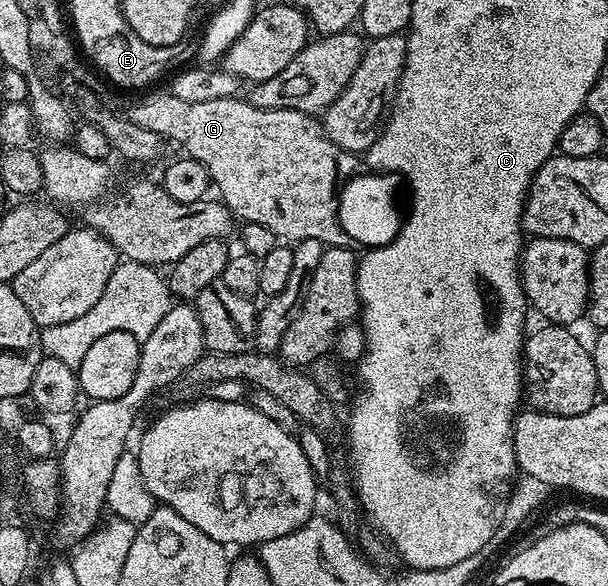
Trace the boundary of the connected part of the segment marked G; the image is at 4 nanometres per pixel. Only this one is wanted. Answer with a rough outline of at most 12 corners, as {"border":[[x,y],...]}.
{"border":[[147,92],[132,123],[204,163],[239,222],[345,246],[311,114]]}

